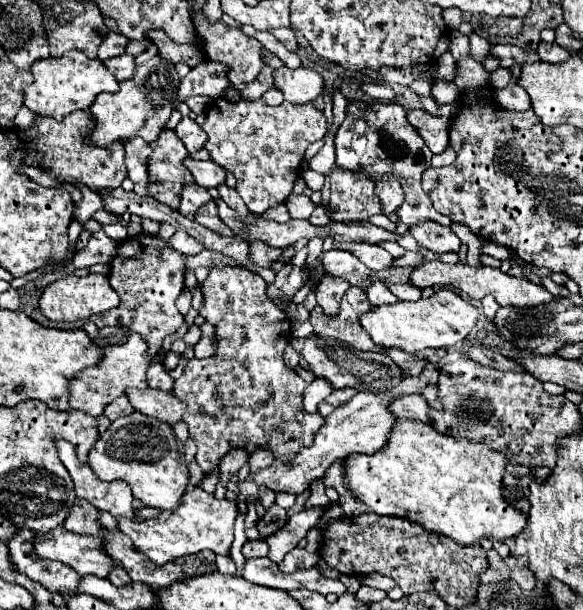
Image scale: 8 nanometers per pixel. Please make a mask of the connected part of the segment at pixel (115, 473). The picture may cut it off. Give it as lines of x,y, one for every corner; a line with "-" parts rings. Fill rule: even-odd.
128,414
114,420
104,434
100,434
90,452
88,466
106,482
122,480
132,488
134,498
154,508
178,506
188,486
188,466
184,462
184,446
176,438
172,426
146,418
144,414

